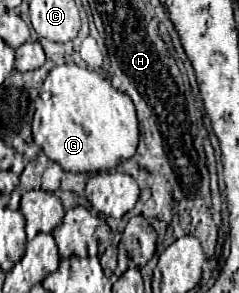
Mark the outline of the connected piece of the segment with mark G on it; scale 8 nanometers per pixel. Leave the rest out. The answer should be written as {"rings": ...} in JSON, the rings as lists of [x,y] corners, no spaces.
{"rings":[[[70,62],[48,72],[34,112],[32,134],[44,154],[66,172],[98,172],[116,168],[134,156],[138,146],[138,120],[128,94],[112,88],[98,72]]]}

